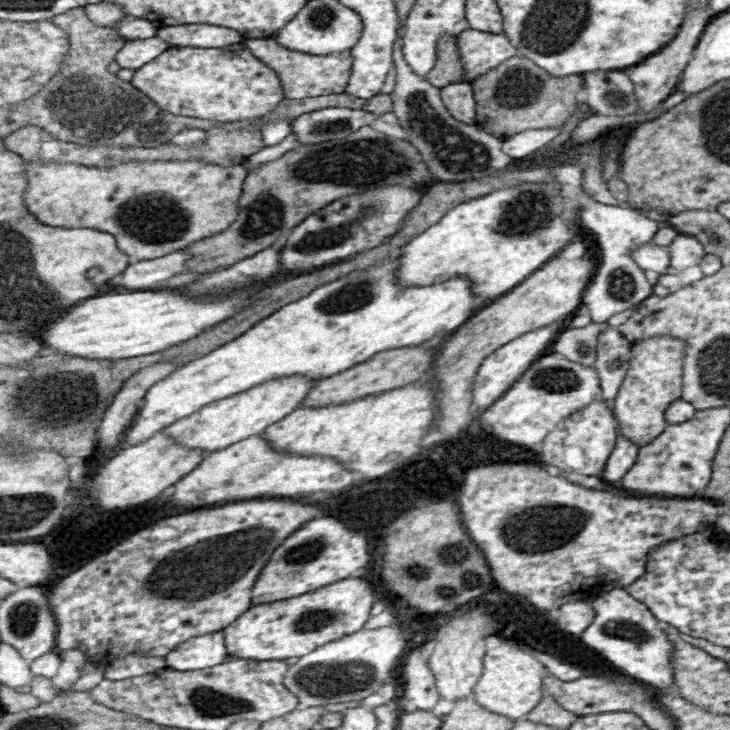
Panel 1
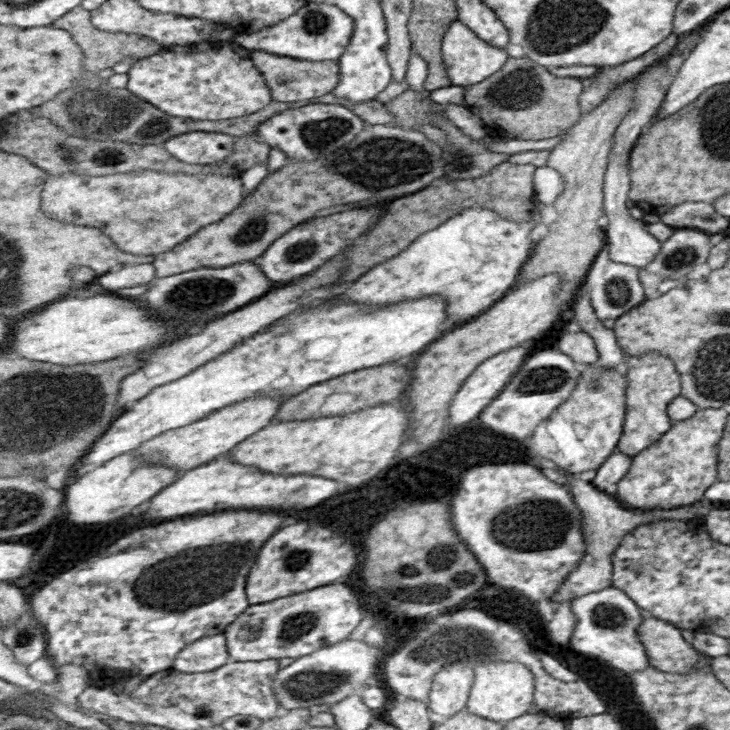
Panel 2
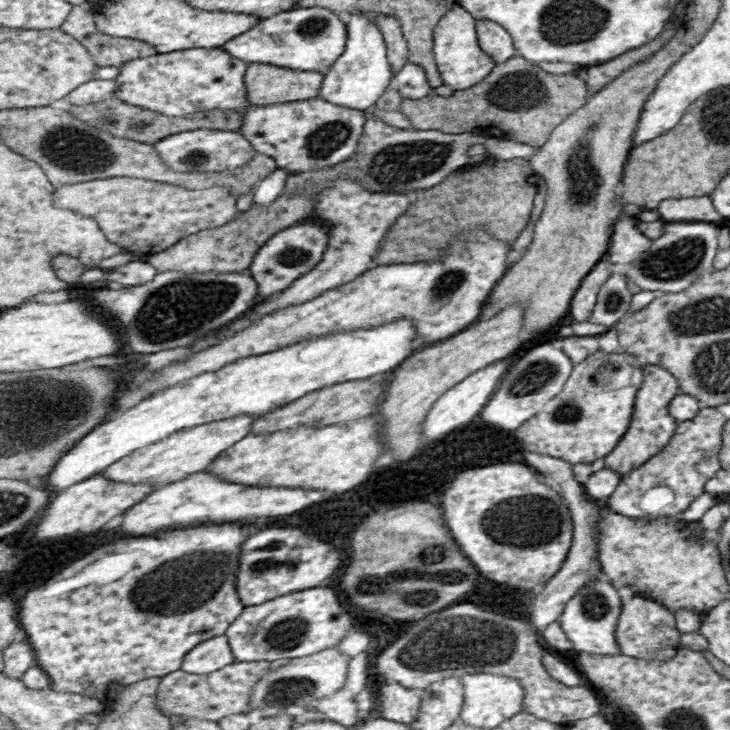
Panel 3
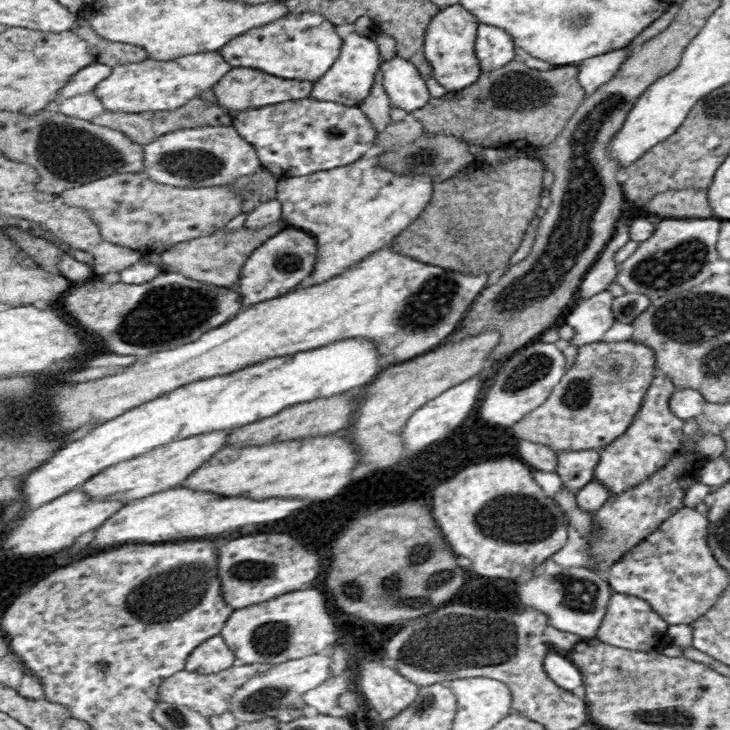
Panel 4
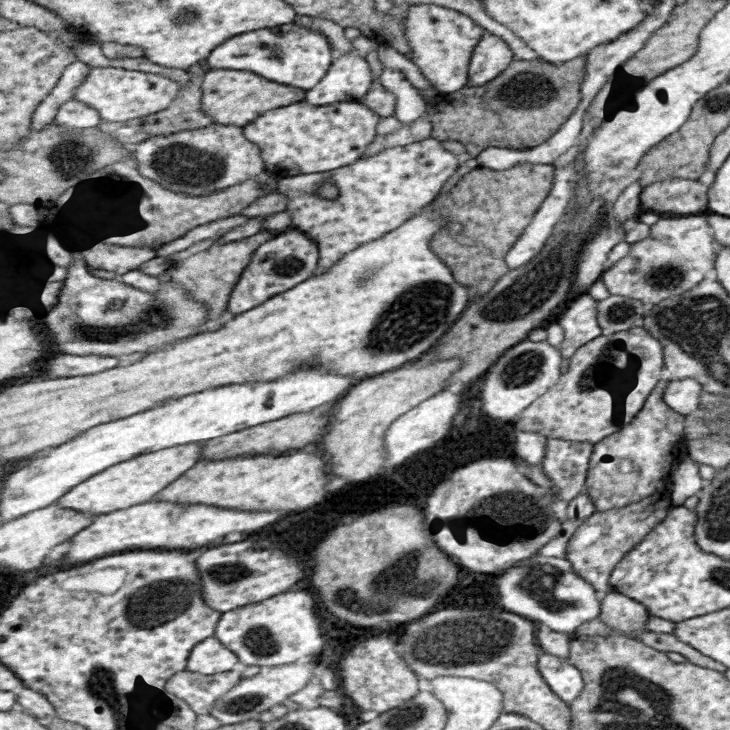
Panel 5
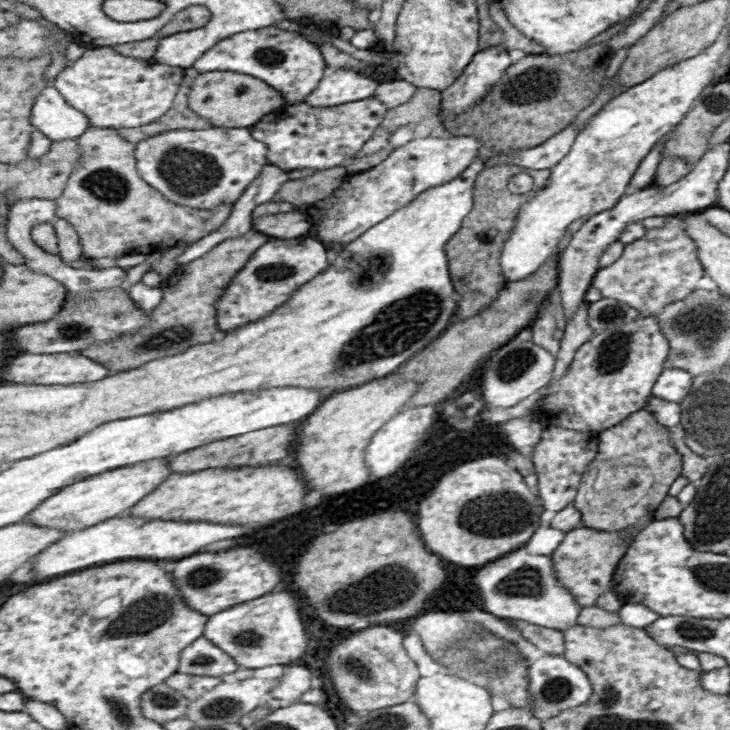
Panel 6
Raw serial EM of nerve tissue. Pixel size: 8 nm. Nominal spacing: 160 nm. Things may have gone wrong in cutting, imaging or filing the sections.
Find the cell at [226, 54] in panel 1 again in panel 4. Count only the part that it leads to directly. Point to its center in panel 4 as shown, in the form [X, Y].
[151, 86]

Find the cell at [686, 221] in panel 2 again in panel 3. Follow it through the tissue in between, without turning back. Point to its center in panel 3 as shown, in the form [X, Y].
[698, 209]

